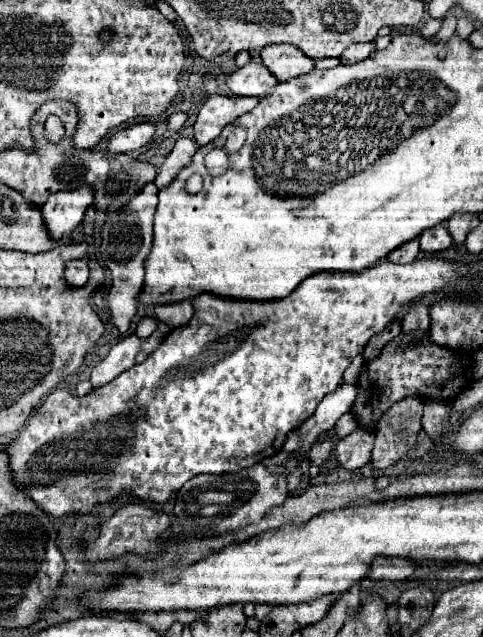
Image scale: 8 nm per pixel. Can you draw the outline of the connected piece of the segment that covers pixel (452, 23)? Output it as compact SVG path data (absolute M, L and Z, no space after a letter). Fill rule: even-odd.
M447 16L447 18L443 20L443 26L441 26L439 34L433 36L433 40L437 40L437 42L449 40L449 38L455 34L455 28L457 28L457 18L455 18L455 16Z

